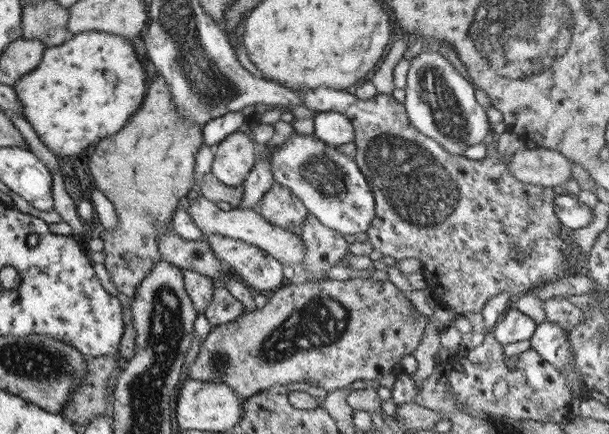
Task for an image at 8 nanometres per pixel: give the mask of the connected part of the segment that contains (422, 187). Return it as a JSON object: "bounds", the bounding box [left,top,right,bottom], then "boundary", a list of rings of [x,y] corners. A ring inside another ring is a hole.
{"bounds":[292,87,576,315],"boundary":[[[320,87],[314,90],[308,88],[296,88],[292,93],[300,95],[303,99],[303,105],[314,112],[335,111],[346,116],[350,120],[353,129],[353,141],[355,143],[356,153],[354,155],[355,164],[359,167],[361,174],[365,177],[368,187],[374,198],[374,217],[370,227],[363,234],[363,239],[368,239],[372,249],[380,251],[383,255],[393,257],[395,260],[404,260],[413,257],[418,259],[422,265],[422,273],[429,281],[430,293],[435,305],[442,309],[452,309],[458,315],[467,315],[469,313],[479,313],[482,306],[489,297],[496,293],[508,292],[514,297],[522,295],[527,289],[539,286],[543,282],[554,281],[568,276],[564,274],[566,267],[571,267],[576,272],[576,268],[566,264],[566,255],[570,255],[572,244],[568,242],[568,235],[561,223],[558,221],[554,212],[552,212],[552,201],[557,190],[553,188],[542,187],[541,185],[527,184],[517,180],[507,168],[508,157],[504,155],[492,155],[481,158],[480,160],[468,159],[464,156],[450,155],[444,151],[433,139],[422,135],[416,131],[415,127],[410,125],[406,112],[402,104],[397,103],[390,94],[377,94],[368,100],[357,99],[353,94],[345,91],[337,91],[332,88]]]}

